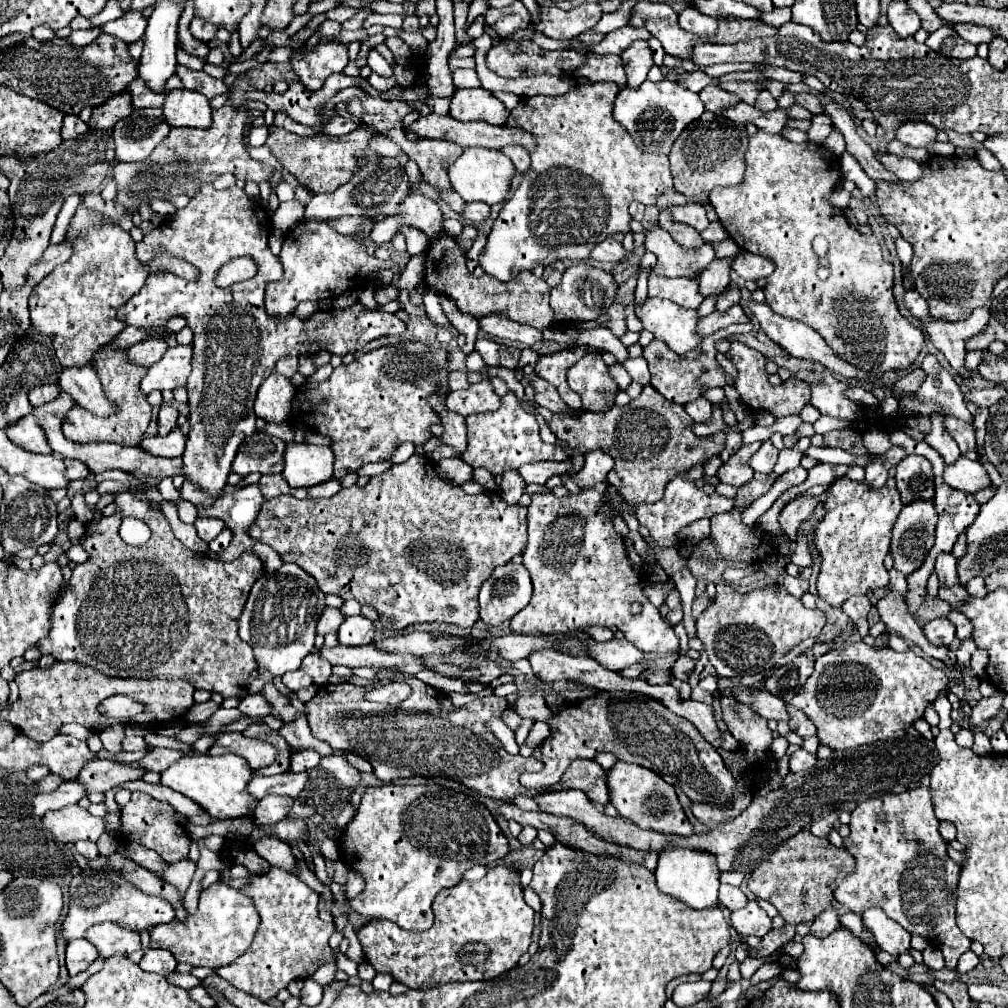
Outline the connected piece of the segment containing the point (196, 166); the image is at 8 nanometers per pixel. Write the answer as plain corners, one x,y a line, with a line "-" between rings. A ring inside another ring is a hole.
224,105
212,113
212,127
208,129
171,127
166,137
148,157
147,167
140,163
116,163
114,165
114,181
118,183
115,201
122,203
128,211
138,211
140,203
148,203
150,199
168,199
168,195
194,195
198,183
214,181
222,173
232,173
244,181
262,183
272,175
272,167
256,161
244,149
242,137
244,127
252,121
256,113
232,105

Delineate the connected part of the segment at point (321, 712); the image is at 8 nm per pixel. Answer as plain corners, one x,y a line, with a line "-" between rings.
404,674
403,681
410,684
412,693
408,699
404,699
398,705
384,705
384,703
372,703
366,699
368,687
358,685
324,685
312,701
306,703
306,715
312,729
312,735
324,743
328,743
334,751
346,751
356,753
374,767
376,777
384,783
390,783
394,779
406,779
406,777
448,777
458,783
464,783
464,787
478,791
484,797
502,799
502,801
514,801
516,795
536,797
536,791
524,789
518,781
518,777
524,771
540,771
542,763
536,757
514,757
504,751
500,741
488,731
486,721
490,717
498,717
506,707
508,701
496,695
490,697
476,697
476,711
470,705
454,707
450,699
436,691
434,687
418,681
412,675

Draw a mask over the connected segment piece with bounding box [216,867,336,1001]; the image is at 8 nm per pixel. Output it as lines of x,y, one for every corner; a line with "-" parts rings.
272,867
270,871
256,875
246,887
242,887
242,891
254,899
262,923
254,935
252,947
232,965
220,967
216,971
236,989
266,1001
276,997
276,993
290,981
308,979
320,965
334,959
336,953
330,949
328,939
336,927
334,923
324,923
318,917
316,905
320,895
312,891
298,875

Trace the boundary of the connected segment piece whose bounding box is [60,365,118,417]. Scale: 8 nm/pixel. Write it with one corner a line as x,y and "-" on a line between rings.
90,365
64,369
60,375
60,387
70,393
80,407
98,417
108,417
118,411
118,405
106,397
96,369

